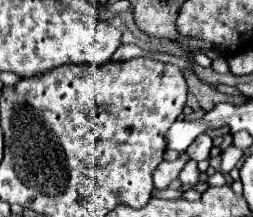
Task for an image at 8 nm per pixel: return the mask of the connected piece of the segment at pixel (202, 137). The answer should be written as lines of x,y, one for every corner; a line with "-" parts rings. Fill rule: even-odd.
202,133
188,147
187,154
189,154
189,158
195,158
195,160
205,160
205,158
209,158
209,152
211,152
212,147
212,138
206,133

